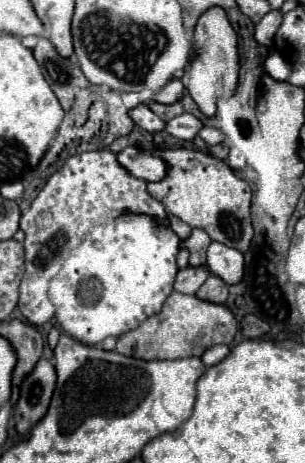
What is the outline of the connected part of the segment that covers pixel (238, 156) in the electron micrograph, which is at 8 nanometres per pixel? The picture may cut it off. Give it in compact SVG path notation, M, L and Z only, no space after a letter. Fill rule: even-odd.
M231 149L229 157L227 157L227 163L229 163L229 167L233 171L241 171L245 167L245 157L243 157L243 153L239 149Z

